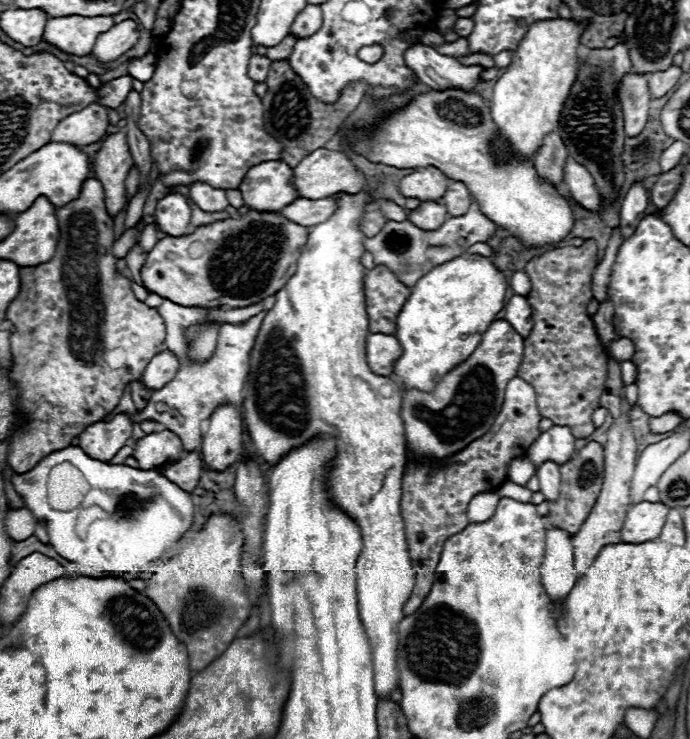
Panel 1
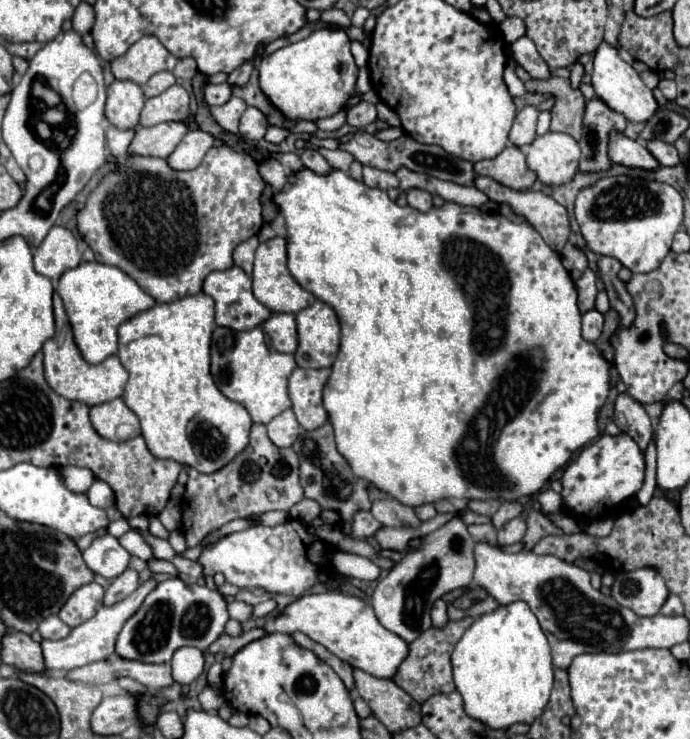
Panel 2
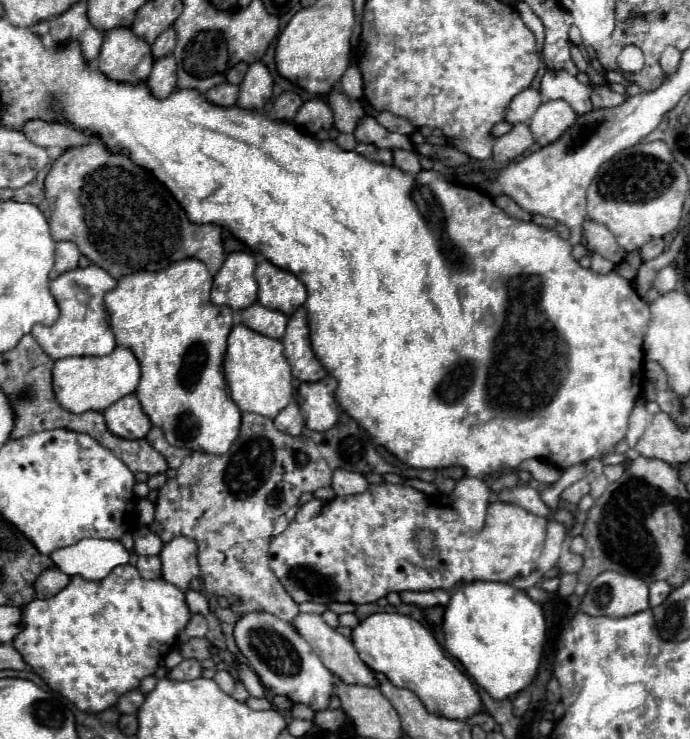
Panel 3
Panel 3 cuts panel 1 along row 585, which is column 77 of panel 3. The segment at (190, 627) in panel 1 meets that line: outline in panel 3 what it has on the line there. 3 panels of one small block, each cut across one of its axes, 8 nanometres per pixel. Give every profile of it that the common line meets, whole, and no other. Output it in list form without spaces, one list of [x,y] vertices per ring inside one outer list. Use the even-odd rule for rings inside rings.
[[[102,142],[74,146],[66,150],[50,168],[46,182],[46,198],[50,204],[50,232],[54,240],[70,240],[76,242],[80,252],[90,258],[96,266],[108,270],[116,280],[140,270],[164,270],[174,262],[196,258],[206,264],[208,272],[214,276],[226,254],[222,246],[222,228],[218,224],[192,224],[186,218],[186,212],[176,202],[176,198],[144,168],[136,166],[128,154],[128,150],[110,152],[110,148]],[[112,176],[112,178],[110,178]],[[108,184],[114,184],[118,192],[112,192],[112,202],[108,200]],[[118,196],[126,198],[126,202],[118,202]],[[142,200],[142,202],[138,202]],[[112,206],[112,208],[110,208]]]

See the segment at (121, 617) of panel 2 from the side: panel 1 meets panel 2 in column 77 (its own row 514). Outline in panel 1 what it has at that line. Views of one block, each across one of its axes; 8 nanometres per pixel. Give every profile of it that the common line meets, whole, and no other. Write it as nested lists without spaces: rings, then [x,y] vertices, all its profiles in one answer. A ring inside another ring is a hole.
[[[640,502],[630,506],[622,526],[622,542],[638,544],[654,540],[666,522],[668,506],[662,502]]]

